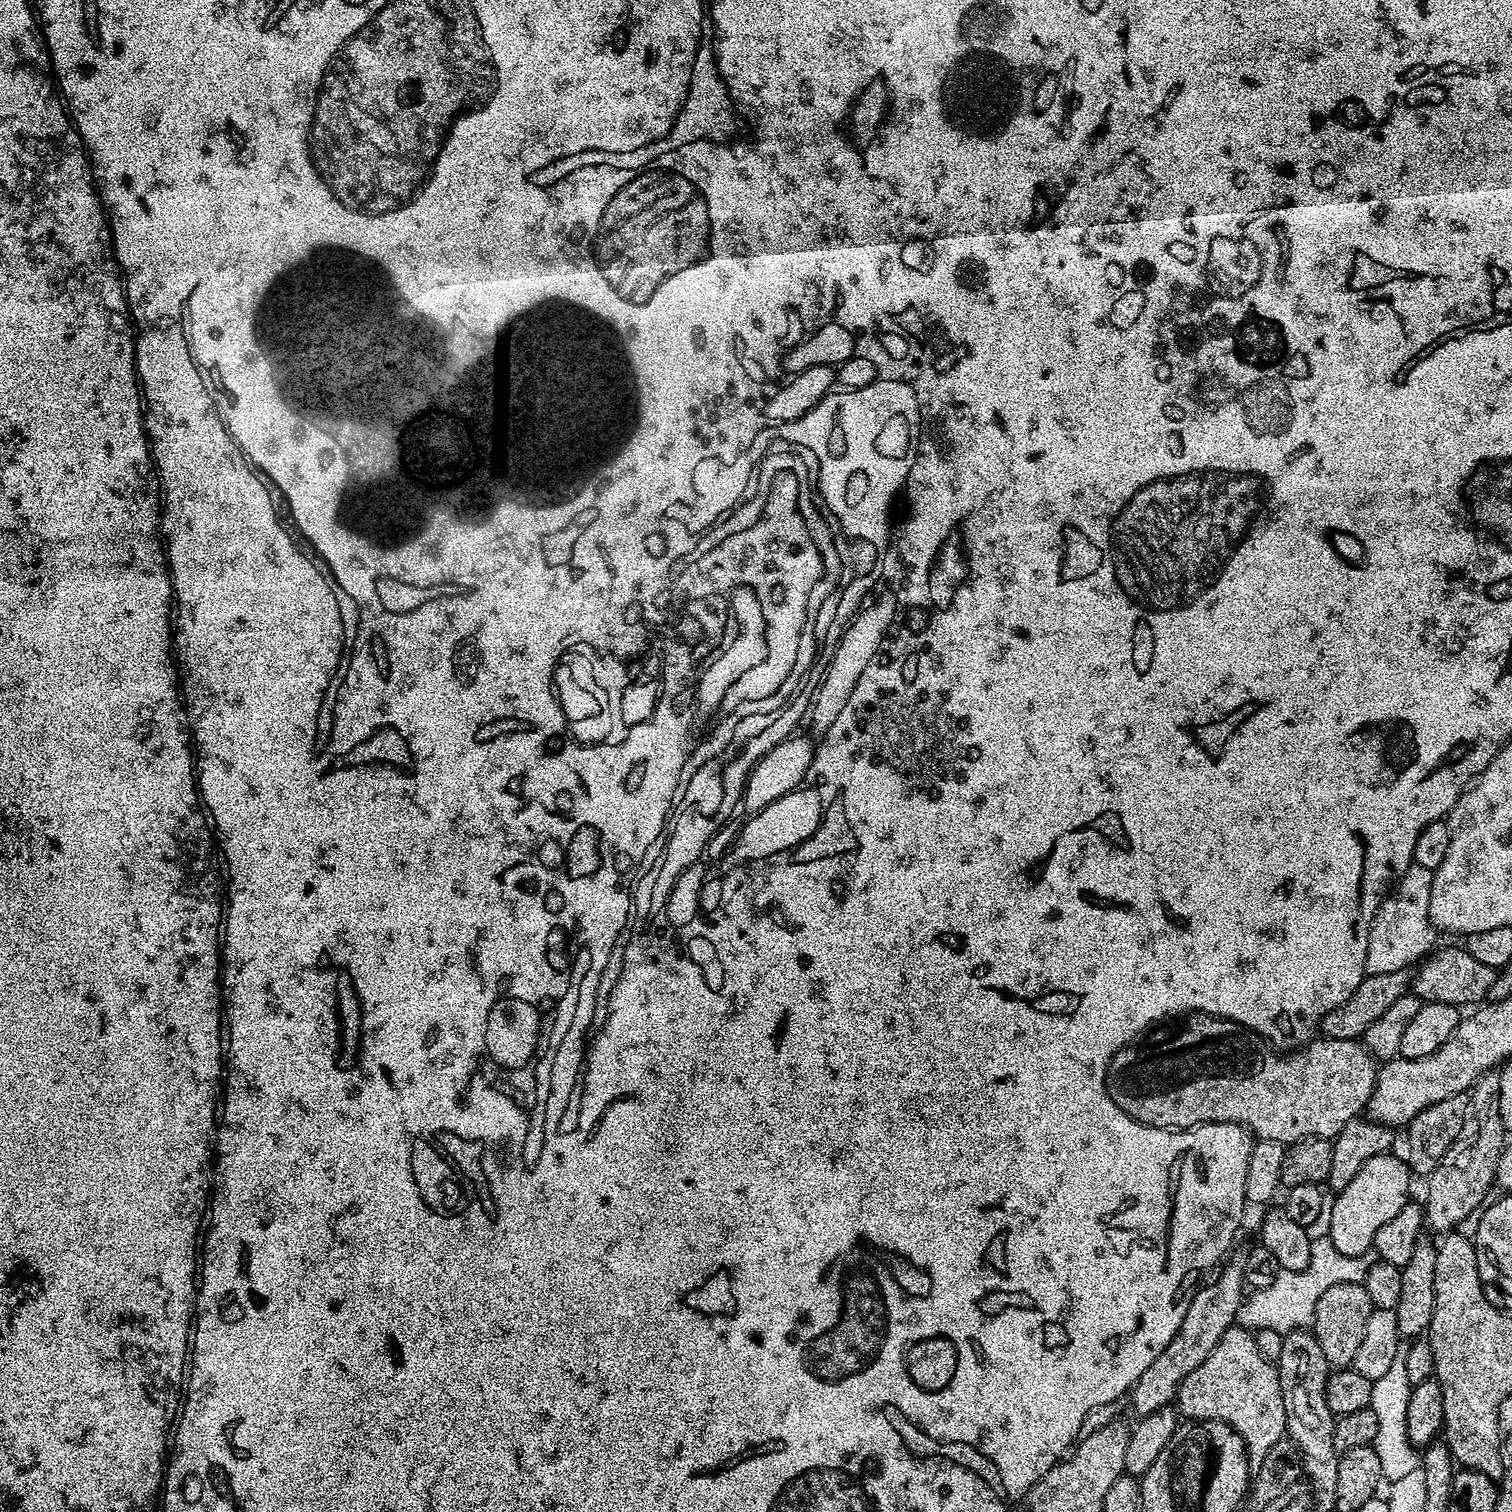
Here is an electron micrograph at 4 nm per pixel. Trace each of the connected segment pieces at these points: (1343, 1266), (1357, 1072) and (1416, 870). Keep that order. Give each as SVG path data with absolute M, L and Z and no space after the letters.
M1326 1238L1313 1239L1310 1262L1306 1270L1304 1272L1280 1270L1270 1286L1255 1289L1240 1306L1239 1327L1249 1330L1265 1328L1280 1333L1311 1329L1318 1298L1322 1298L1322 1294L1326 1294L1330 1286L1363 1284L1366 1273L1370 1266L1376 1264L1377 1259L1375 1251L1372 1250L1363 1252L1360 1256L1343 1256L1338 1254L1338 1250L1334 1250L1334 1246Z
M1197 1012L1183 1017L1179 1022L1168 1027L1172 1026L1173 1028L1168 1028L1165 1032L1156 1030L1147 1038L1128 1044L1122 1050L1118 1050L1118 1054L1114 1054L1114 1058L1108 1064L1108 1079L1106 1081L1108 1097L1131 1120L1136 1120L1140 1124L1145 1124L1151 1128L1170 1128L1173 1130L1197 1128L1200 1124L1238 1124L1241 1128L1248 1129L1256 1140L1273 1140L1287 1146L1294 1143L1295 1140L1310 1138L1311 1136L1335 1138L1342 1130L1342 1126L1346 1126L1346 1122L1357 1119L1367 1109L1368 1099L1374 1090L1378 1064L1373 1056L1366 1051L1360 1040L1316 1038L1305 1044L1303 1048L1295 1049L1291 1054L1277 1054L1275 1051L1269 1050L1265 1041L1261 1040L1255 1032L1251 1032L1249 1028L1243 1028L1238 1022L1227 1020L1221 1016L1207 1016L1204 1012Z
M1412 863L1378 906L1366 946L1364 970L1367 975L1394 974L1403 968L1411 969L1433 951L1438 930L1430 918L1432 873L1433 869Z

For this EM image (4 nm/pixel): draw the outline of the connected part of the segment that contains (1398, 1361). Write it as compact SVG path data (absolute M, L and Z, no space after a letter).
M1400 1345L1394 1354L1393 1365L1390 1366L1381 1378L1373 1381L1371 1388L1371 1406L1377 1417L1378 1434L1372 1443L1378 1462L1381 1463L1382 1474L1387 1483L1401 1480L1407 1473L1420 1466L1420 1458L1417 1449L1408 1440L1406 1434L1407 1403L1410 1402L1412 1385L1406 1373L1407 1345Z

